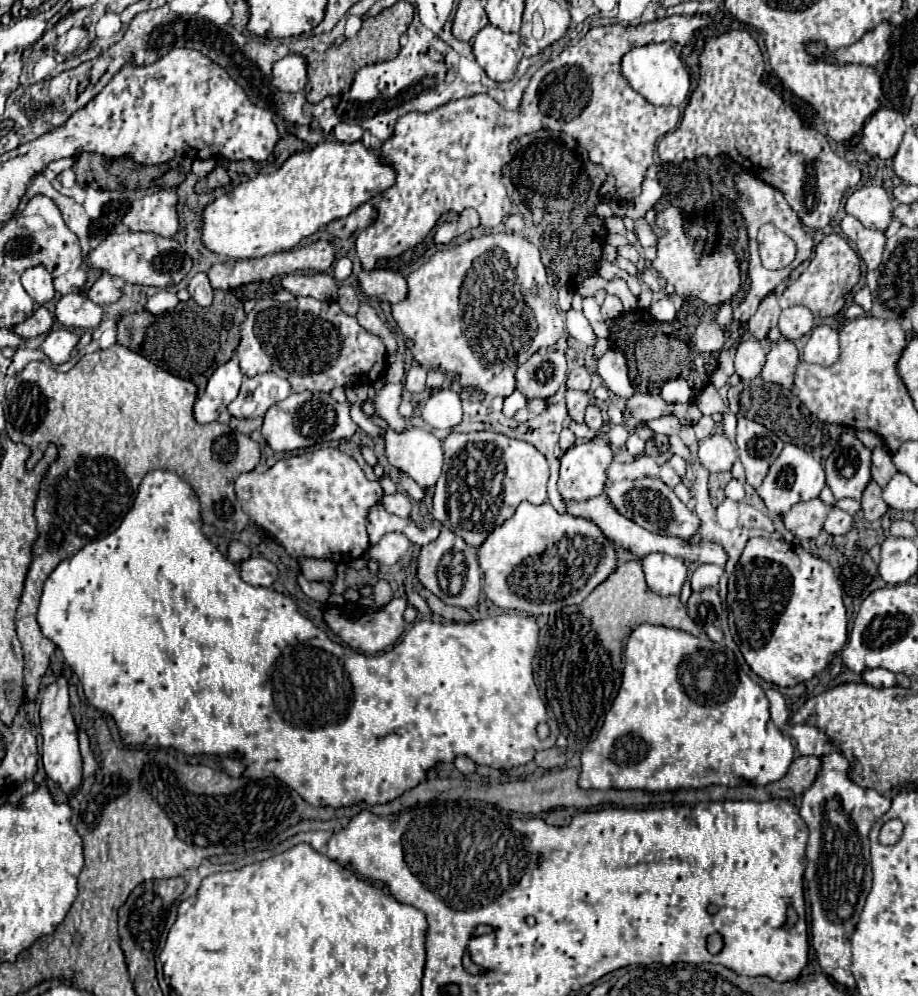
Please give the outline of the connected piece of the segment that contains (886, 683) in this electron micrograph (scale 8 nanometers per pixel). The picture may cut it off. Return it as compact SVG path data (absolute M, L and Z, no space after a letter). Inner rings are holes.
M869 669L863 673L863 681L871 687L895 687L897 685L895 673L887 669Z

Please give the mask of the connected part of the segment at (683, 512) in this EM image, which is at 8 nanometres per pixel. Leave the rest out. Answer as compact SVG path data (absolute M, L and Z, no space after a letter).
M639 479L639 481L617 481L617 483L609 483L605 489L605 495L611 497L611 503L615 505L615 509L619 509L619 513L623 513L625 517L633 519L637 525L645 527L651 533L657 535L671 535L671 537L679 537L683 541L689 541L699 525L701 519L689 511L673 493L671 487L667 487L661 479Z

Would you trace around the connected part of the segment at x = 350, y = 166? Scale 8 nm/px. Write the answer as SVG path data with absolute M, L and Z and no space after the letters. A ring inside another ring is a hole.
M325 141L311 151L291 155L275 173L257 175L217 197L203 211L201 239L209 251L231 259L257 259L269 253L289 251L319 227L347 217L393 183L393 165L383 163L379 153L367 149L361 141Z

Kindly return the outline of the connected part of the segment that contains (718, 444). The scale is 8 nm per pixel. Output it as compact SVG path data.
M715 433L699 443L699 461L705 465L711 473L721 473L721 471L731 471L733 463L737 459L737 451L731 445L731 441Z

